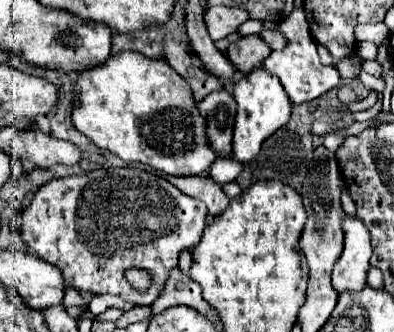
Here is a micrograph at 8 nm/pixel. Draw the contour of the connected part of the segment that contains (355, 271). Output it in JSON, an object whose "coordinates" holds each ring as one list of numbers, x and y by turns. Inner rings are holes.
{"coordinates":[[344,215,344,251,332,271,332,283,338,293,362,289,370,267,370,231,356,215]]}

